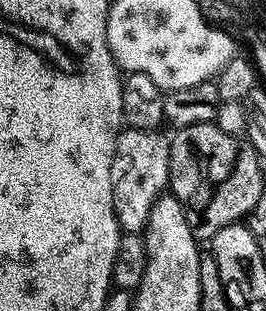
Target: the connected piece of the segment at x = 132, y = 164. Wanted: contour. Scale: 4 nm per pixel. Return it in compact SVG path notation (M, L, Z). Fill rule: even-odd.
M130 126L122 129L115 144L113 161L113 207L122 231L141 234L149 222L151 210L169 185L170 135L160 129L144 130Z

